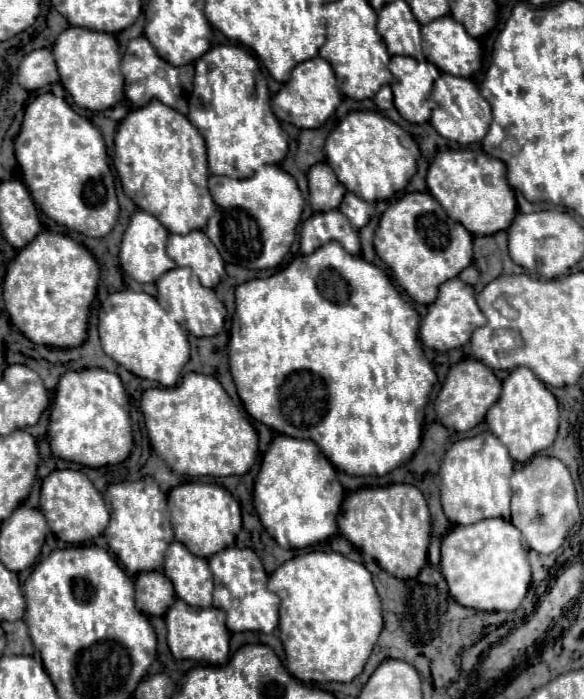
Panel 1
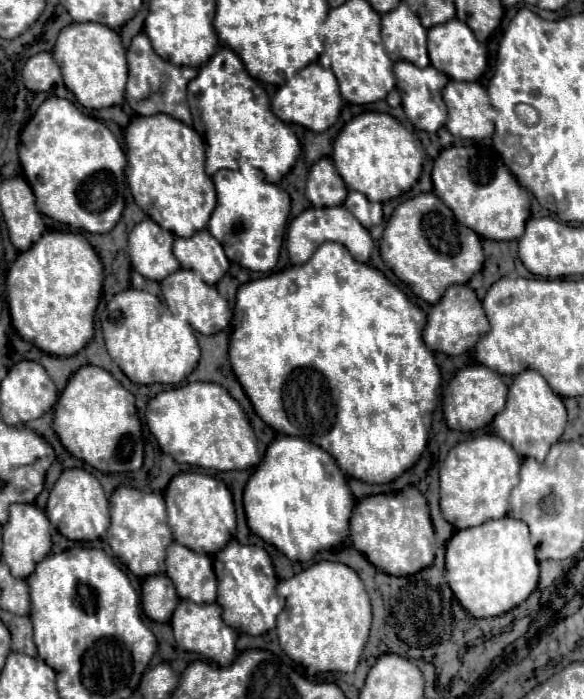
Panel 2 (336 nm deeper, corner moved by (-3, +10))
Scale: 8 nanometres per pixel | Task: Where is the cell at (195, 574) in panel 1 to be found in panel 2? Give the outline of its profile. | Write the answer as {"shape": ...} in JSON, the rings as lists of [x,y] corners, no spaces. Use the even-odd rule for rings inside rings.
{"shape":[[[172,543],[166,551],[166,575],[174,581],[178,595],[198,605],[216,601],[216,575],[208,555]]]}

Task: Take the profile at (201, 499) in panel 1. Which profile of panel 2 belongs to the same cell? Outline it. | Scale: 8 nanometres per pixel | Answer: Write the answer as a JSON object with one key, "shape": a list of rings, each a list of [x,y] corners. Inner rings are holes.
{"shape":[[[198,471],[174,475],[166,487],[166,509],[174,541],[186,545],[188,549],[194,549],[196,553],[218,553],[218,549],[224,549],[236,533],[232,495],[224,481],[216,477]]]}

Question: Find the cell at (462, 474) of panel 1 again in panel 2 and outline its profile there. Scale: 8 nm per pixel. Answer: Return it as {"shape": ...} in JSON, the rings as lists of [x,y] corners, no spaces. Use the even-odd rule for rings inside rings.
{"shape":[[[482,435],[458,443],[450,449],[440,467],[440,511],[454,529],[468,529],[510,511],[510,491],[518,483],[520,457],[496,435]]]}

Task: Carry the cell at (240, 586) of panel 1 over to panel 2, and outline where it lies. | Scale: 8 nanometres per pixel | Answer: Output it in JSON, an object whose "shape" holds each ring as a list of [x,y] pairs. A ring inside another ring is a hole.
{"shape":[[[232,539],[226,549],[218,553],[218,571],[216,571],[216,555],[212,557],[214,573],[218,573],[218,599],[216,603],[222,607],[222,619],[236,631],[248,635],[262,635],[276,627],[276,617],[284,607],[282,597],[276,593],[278,579],[274,575],[268,553],[258,545],[240,545]]]}

